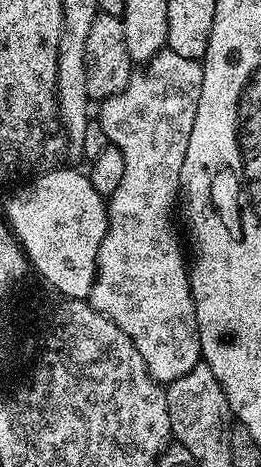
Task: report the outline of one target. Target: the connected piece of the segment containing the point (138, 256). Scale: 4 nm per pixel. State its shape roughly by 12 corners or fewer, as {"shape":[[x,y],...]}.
{"shape":[[162,50],[97,121],[123,155],[87,301],[168,384],[202,361],[173,214],[203,72]]}

